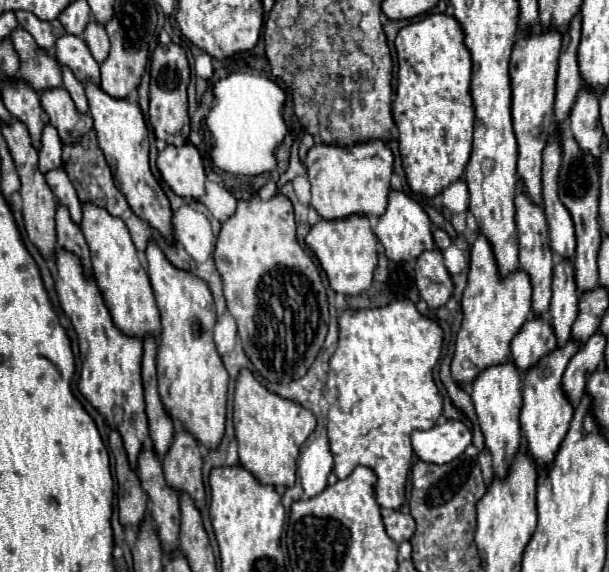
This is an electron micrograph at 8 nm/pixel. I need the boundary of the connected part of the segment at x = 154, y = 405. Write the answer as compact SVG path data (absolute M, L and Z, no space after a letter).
M151 336L143 340L143 386L145 386L145 408L149 420L149 436L153 442L153 450L159 458L163 458L171 446L171 438L175 432L175 424L165 412L159 392L157 392L157 372L155 372L155 354L157 344Z

